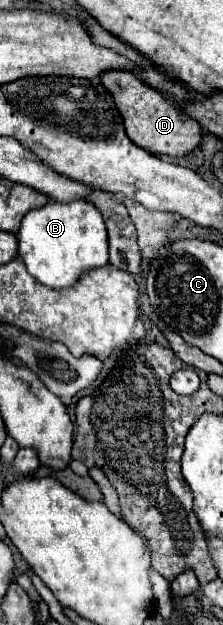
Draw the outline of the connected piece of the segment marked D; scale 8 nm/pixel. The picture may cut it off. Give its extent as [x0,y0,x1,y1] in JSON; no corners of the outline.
[102,71,202,157]

